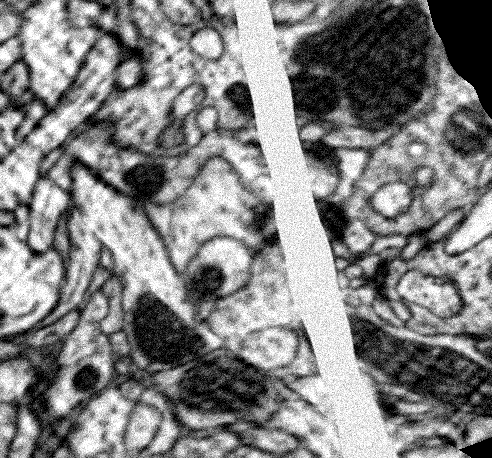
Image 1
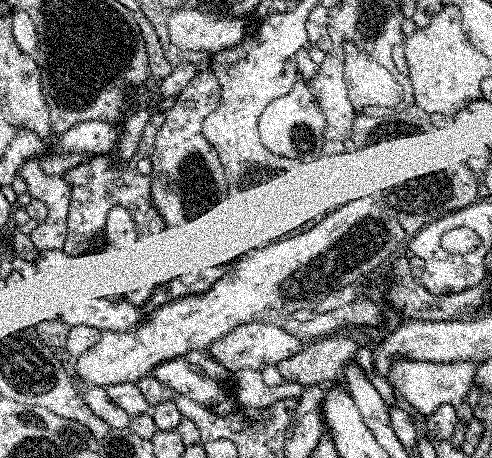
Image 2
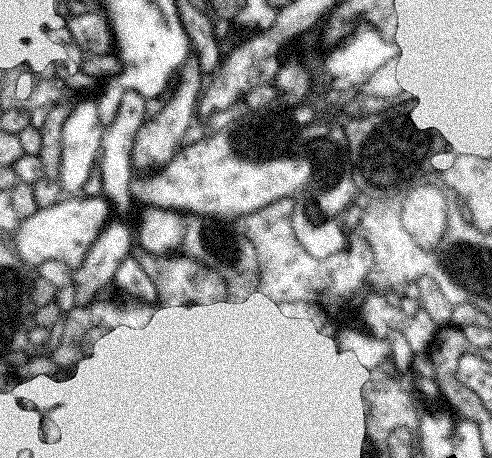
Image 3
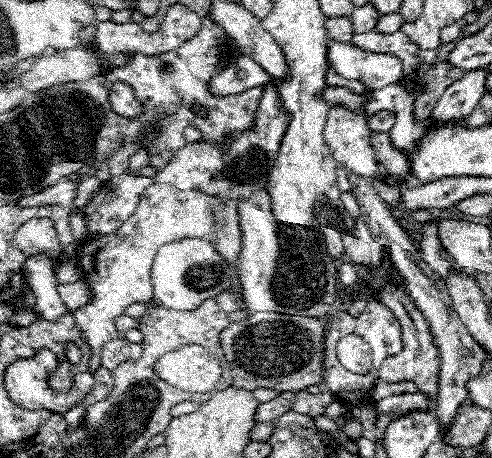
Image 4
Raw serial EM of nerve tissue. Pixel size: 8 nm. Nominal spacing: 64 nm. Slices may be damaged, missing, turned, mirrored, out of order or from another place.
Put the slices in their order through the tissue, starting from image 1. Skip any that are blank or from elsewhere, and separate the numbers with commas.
1, 3, 4, 2

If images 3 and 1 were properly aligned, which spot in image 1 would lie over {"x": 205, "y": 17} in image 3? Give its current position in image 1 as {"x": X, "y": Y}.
{"x": 22, "y": 347}

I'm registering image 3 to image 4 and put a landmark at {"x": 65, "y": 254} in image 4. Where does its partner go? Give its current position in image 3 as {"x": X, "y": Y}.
{"x": 346, "y": 341}

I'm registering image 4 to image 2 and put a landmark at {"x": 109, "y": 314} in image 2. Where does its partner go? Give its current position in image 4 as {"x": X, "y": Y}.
{"x": 250, "y": 39}

